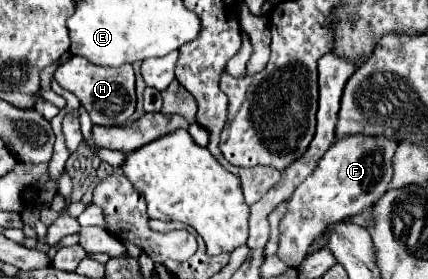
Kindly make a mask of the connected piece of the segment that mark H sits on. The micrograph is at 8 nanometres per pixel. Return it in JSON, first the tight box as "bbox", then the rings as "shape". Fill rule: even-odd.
{"bbox":[55,56,135,126],"shape":[[[73,56],[55,70],[57,82],[73,92],[87,108],[93,124],[99,126],[123,126],[135,112],[135,72],[131,64],[123,66],[97,66],[83,56]]]}

